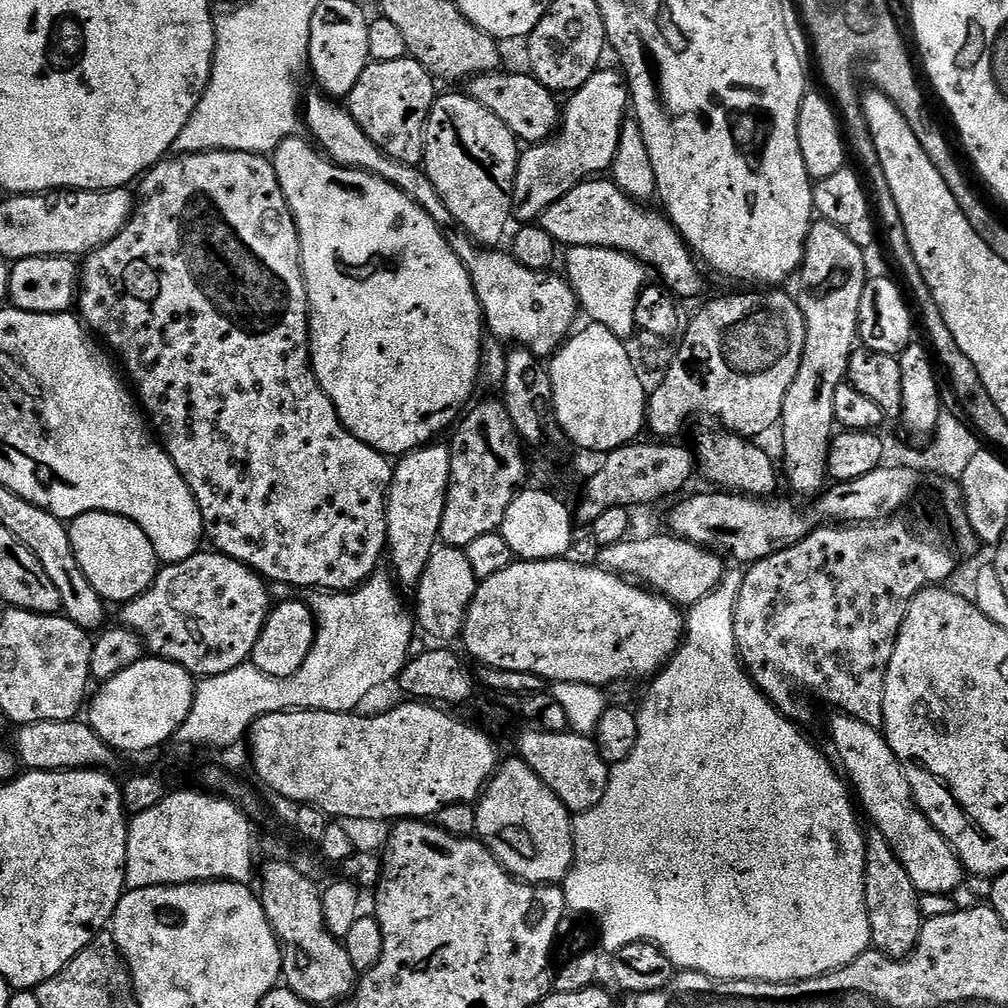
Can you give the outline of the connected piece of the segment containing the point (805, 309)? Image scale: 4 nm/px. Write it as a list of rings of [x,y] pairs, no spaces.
[[[821,219],[813,223],[804,243],[804,260],[798,273],[798,280],[800,279],[804,289],[798,294],[795,293],[794,299],[800,306],[800,313],[804,315],[806,342],[802,366],[798,366],[798,378],[794,378],[782,402],[779,427],[784,428],[784,468],[788,471],[788,484],[798,495],[808,496],[807,498],[819,496],[829,479],[828,449],[832,447],[834,429],[837,427],[834,418],[834,390],[838,390],[838,386],[845,383],[848,363],[858,344],[862,294],[870,279],[864,256],[865,249],[859,248],[843,230],[838,230],[838,226]]]

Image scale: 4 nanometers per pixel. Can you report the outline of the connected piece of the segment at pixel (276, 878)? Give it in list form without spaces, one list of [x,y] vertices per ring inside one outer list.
[[[269,859],[269,864],[264,869],[259,869],[258,895],[260,905],[270,922],[272,932],[280,941],[280,953],[282,954],[282,980],[283,983],[298,998],[302,998],[310,1006],[316,1004],[336,1004],[347,1001],[356,991],[358,973],[354,962],[350,962],[350,954],[346,954],[342,941],[330,930],[324,921],[322,914],[322,892],[308,876],[303,876],[291,862],[281,862],[277,859]]]

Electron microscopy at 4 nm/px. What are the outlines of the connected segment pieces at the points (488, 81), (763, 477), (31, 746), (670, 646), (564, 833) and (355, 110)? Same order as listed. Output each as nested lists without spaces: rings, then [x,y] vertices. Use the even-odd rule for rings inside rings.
[[[497,70],[471,77],[466,84],[466,95],[474,102],[486,106],[486,110],[490,110],[494,118],[502,118],[502,122],[515,134],[517,141],[531,146],[551,139],[561,126],[562,108],[560,104],[556,105],[557,97],[527,71],[504,71]]]
[[[727,430],[715,431],[704,432],[696,440],[694,456],[698,461],[699,475],[701,472],[716,490],[753,498],[771,497],[776,488],[776,468],[771,458],[756,445],[759,443]]]
[[[80,718],[66,722],[30,722],[19,725],[15,731],[16,759],[30,772],[69,772],[75,768],[108,770],[118,758],[112,747],[98,736],[88,722]]]
[[[561,558],[559,560],[516,560],[506,570],[494,574],[494,578],[486,578],[479,581],[476,593],[468,607],[462,641],[463,651],[477,660],[477,665],[485,668],[497,668],[507,672],[525,672],[541,676],[546,682],[558,683],[584,683],[592,687],[603,689],[604,684],[616,684],[619,680],[636,680],[639,676],[655,677],[656,673],[672,659],[672,655],[680,649],[684,638],[685,621],[682,612],[671,600],[661,596],[643,586],[637,586],[633,581],[617,576],[614,572],[607,572],[604,568],[588,564],[571,564],[571,559]]]
[[[513,758],[499,765],[496,773],[488,782],[488,787],[480,794],[480,799],[475,805],[476,810],[476,836],[481,844],[487,846],[494,854],[494,858],[509,876],[525,884],[547,884],[549,886],[559,885],[572,869],[574,858],[574,842],[572,841],[573,817],[568,807],[556,797],[526,766],[526,762],[519,758]]]
[[[405,58],[398,62],[369,62],[362,78],[346,97],[346,107],[354,122],[390,158],[403,164],[419,165],[424,159],[424,129],[436,101],[437,81],[418,61]]]

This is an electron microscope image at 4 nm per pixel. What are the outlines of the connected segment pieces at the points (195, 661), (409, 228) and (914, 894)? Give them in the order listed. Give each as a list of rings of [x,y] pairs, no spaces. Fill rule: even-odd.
[[[201,550],[194,553],[190,558],[186,558],[177,564],[164,564],[157,571],[154,582],[146,589],[138,598],[128,601],[119,609],[119,623],[123,627],[128,628],[131,632],[140,635],[140,639],[144,641],[144,647],[153,657],[160,657],[163,660],[170,660],[176,664],[180,664],[193,677],[203,678],[205,676],[217,676],[218,674],[226,674],[226,670],[234,670],[239,664],[249,663],[254,646],[260,637],[260,631],[264,628],[264,623],[268,621],[270,611],[270,603],[268,604],[268,588],[263,576],[259,572],[255,572],[253,568],[248,568],[242,562],[238,562],[234,558],[224,556],[221,552],[215,550]]]
[[[293,138],[282,142],[275,152],[271,153],[270,159],[274,174],[278,174],[278,186],[282,186],[282,194],[292,211],[292,217],[296,219],[296,229],[300,235],[300,265],[304,271],[308,295],[308,342],[312,369],[346,430],[350,430],[354,438],[366,442],[366,446],[384,453],[385,456],[400,458],[405,453],[433,443],[439,437],[436,436],[439,432],[447,433],[469,407],[468,399],[480,380],[480,355],[484,352],[484,336],[486,337],[484,314],[480,310],[480,303],[466,266],[460,261],[450,242],[446,242],[434,218],[430,218],[430,214],[426,214],[426,210],[422,210],[418,202],[398,190],[398,186],[386,182],[372,172],[361,172],[358,168],[341,168],[340,165],[333,164],[307,139],[300,139]]]
[[[872,830],[866,836],[866,862],[864,863],[864,897],[871,922],[871,945],[877,952],[892,960],[903,960],[911,956],[920,940],[924,921],[922,896],[916,891],[910,874],[898,862],[890,842],[882,834]]]

